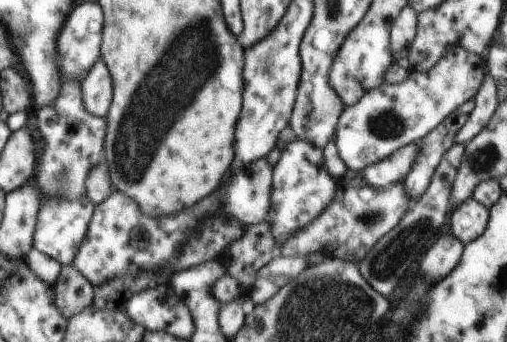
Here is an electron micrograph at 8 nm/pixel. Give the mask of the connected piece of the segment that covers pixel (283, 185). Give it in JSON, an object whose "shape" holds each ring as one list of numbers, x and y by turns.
{"shape":[[304,139,289,142,282,149,281,157,273,169,270,213,267,217,278,245,312,223,330,205,336,189,342,184,329,174,324,161,324,149,318,149]]}

